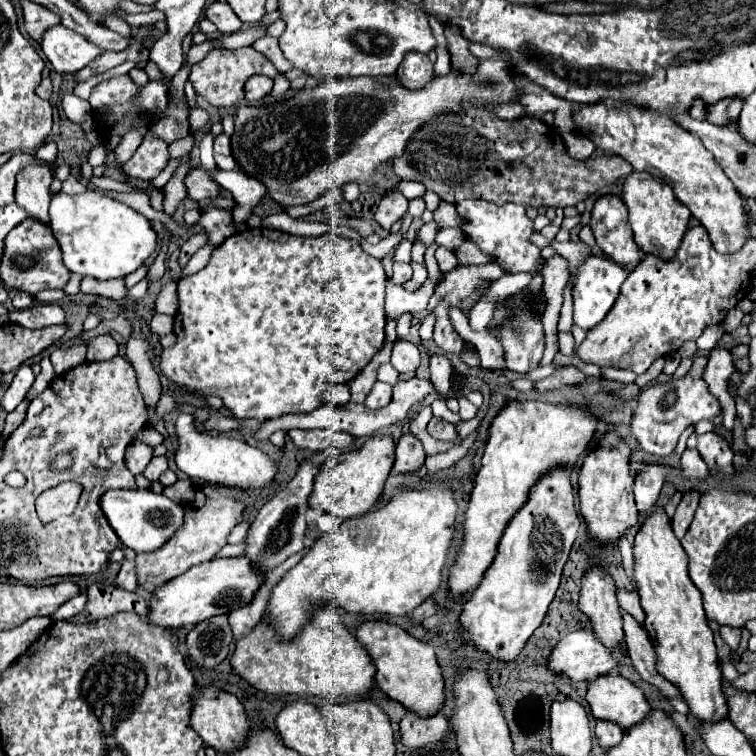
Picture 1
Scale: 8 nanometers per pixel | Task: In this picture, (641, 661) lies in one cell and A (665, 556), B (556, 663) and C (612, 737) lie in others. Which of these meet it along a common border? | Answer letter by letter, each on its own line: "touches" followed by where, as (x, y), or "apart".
A: touches (663, 675)
B: touches (626, 649)
C: apart

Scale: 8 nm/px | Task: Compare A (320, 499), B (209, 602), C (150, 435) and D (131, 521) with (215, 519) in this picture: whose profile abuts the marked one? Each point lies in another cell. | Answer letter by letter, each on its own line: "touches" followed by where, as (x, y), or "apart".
A: apart
B: touches (181, 573)
C: apart
D: touches (170, 536)

